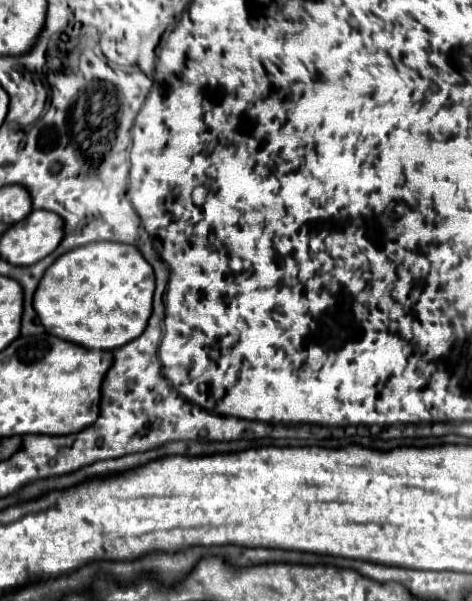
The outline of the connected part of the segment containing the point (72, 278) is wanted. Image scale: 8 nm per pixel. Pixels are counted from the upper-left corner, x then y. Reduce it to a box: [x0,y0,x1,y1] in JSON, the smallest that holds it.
[33,241,153,351]

